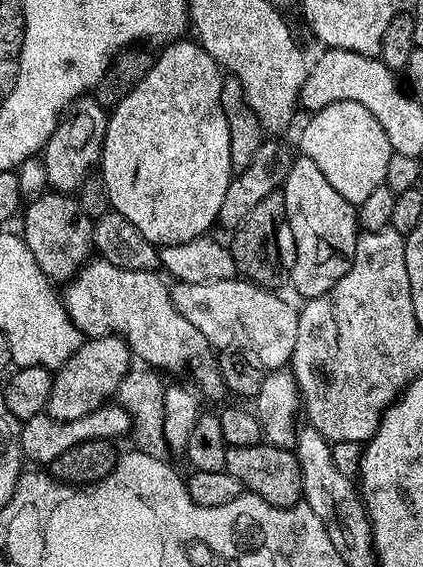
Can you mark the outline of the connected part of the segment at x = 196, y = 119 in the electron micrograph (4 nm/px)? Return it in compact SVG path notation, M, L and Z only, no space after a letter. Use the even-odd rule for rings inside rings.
M175 40L163 45L161 47L162 55L159 58L157 55L151 61L150 70L140 80L140 84L136 84L130 89L128 96L124 96L124 100L117 102L109 111L106 120L106 135L102 145L100 177L102 183L106 186L108 200L112 209L120 216L124 216L124 220L136 224L139 232L159 248L171 246L172 244L184 244L188 240L203 237L209 231L206 229L210 225L213 227L217 223L220 204L224 200L224 192L228 192L228 184L232 177L230 157L228 156L228 120L224 120L224 108L220 108L220 88L222 87L224 71L217 60L212 56L208 56L208 52L196 40L186 41Z

